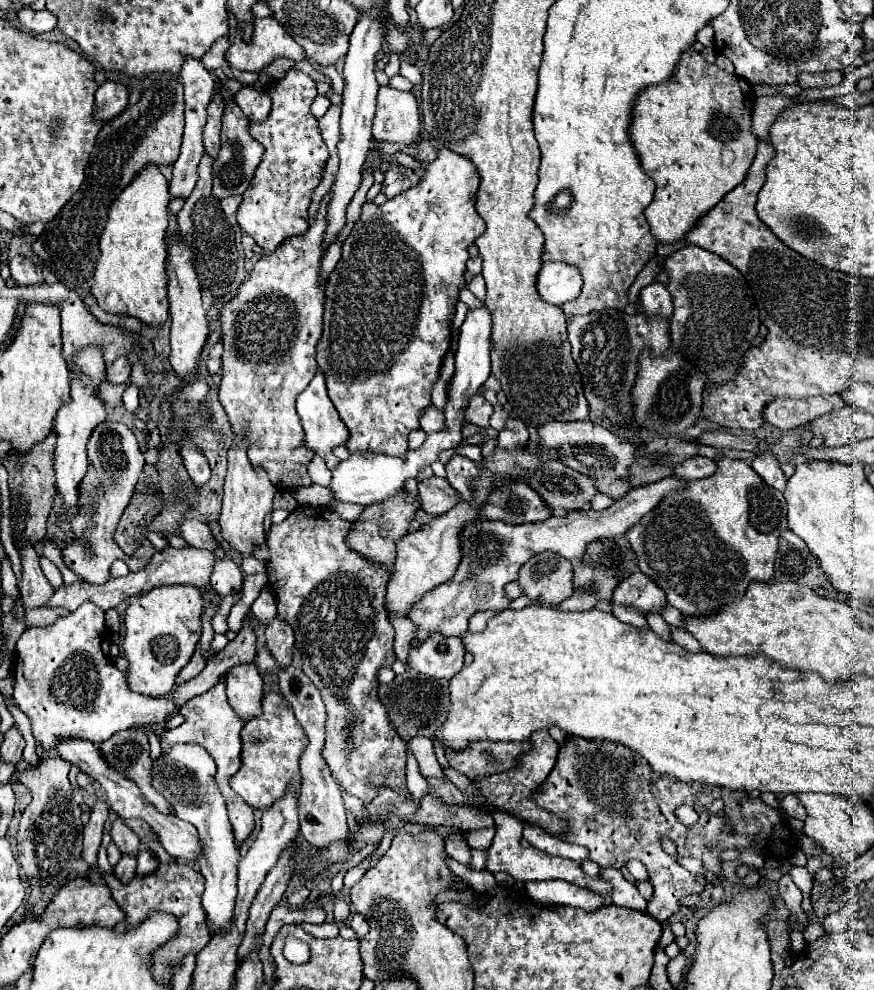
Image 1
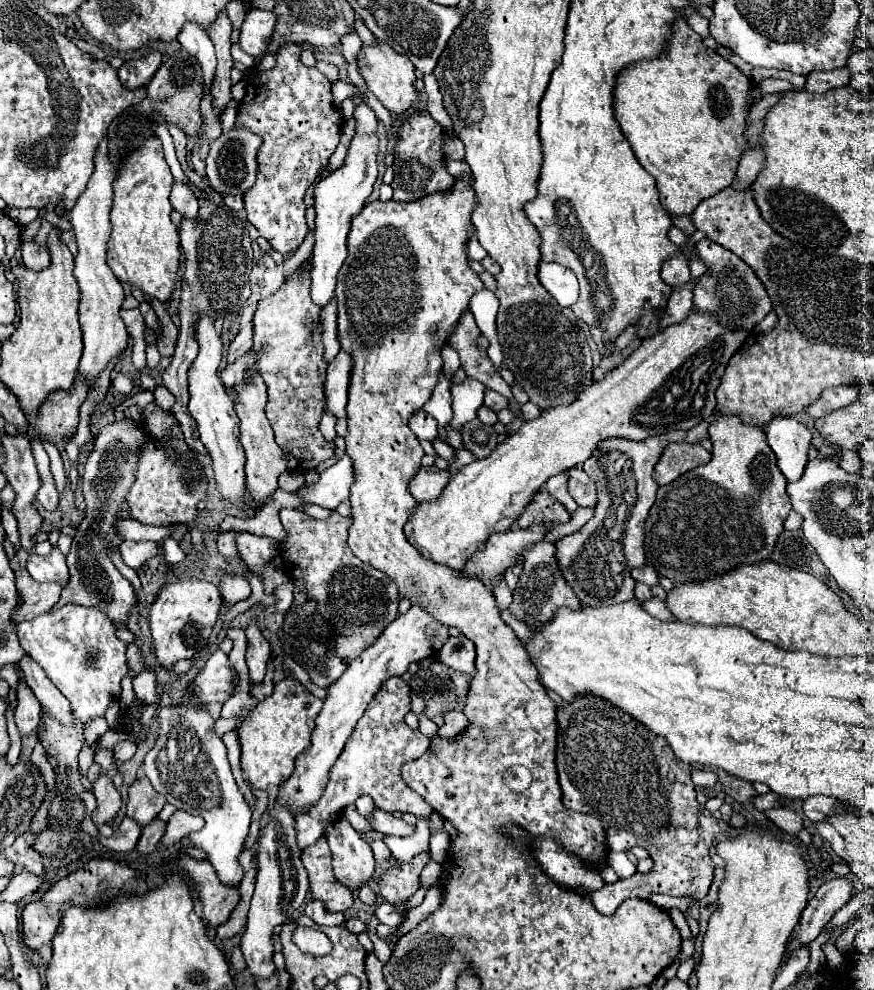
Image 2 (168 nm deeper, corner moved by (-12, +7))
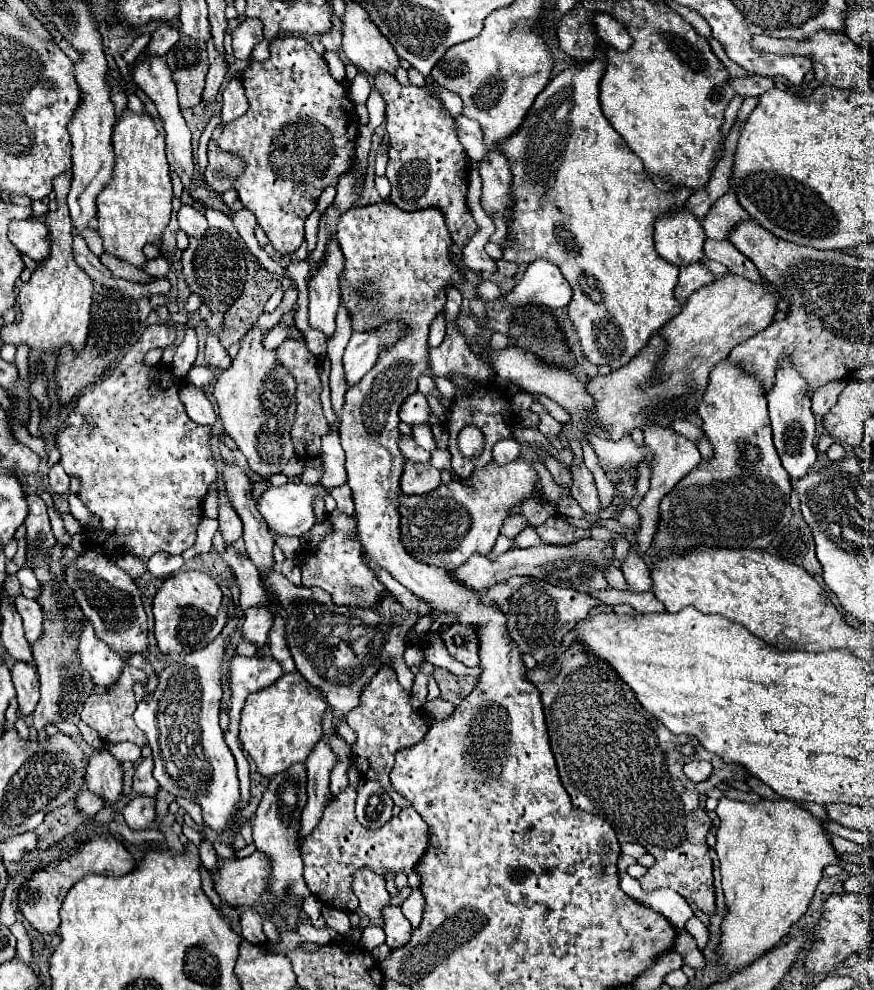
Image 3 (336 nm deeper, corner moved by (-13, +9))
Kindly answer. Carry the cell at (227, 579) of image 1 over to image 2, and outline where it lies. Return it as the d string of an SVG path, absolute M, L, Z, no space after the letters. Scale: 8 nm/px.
M228 530L228 532L220 532L218 534L218 552L224 558L236 558L238 550L236 550L236 530Z

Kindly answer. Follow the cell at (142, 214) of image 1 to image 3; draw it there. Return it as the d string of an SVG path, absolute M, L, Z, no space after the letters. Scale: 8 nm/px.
M127 110L115 124L113 148L113 180L107 184L105 192L97 196L97 230L107 254L143 268L147 264L143 246L153 244L163 250L163 230L167 228L171 216L173 186L169 162L165 160L165 130L161 120L149 116L147 112L135 114Z

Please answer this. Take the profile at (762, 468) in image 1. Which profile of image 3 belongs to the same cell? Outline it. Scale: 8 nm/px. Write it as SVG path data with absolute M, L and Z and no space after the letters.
M783 362L777 368L777 382L767 392L767 402L769 402L769 418L771 418L775 448L783 462L783 468L789 472L789 476L793 480L797 480L797 478L805 476L817 460L817 450L813 446L815 418L811 412L811 400L807 396L807 384L799 376L799 372L795 368L791 368L789 362Z

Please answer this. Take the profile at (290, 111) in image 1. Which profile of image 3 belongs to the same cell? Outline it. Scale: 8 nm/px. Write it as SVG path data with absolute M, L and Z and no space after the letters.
M275 38L269 50L271 56L265 62L251 60L245 68L241 82L249 100L249 110L225 126L217 144L225 152L235 152L245 158L247 168L235 182L239 200L255 214L257 224L269 236L273 248L279 254L291 254L305 240L303 224L313 212L323 188L335 186L339 174L345 174L353 166L359 122L355 116L355 106L345 94L345 88L331 78L325 58L315 54L305 38Z

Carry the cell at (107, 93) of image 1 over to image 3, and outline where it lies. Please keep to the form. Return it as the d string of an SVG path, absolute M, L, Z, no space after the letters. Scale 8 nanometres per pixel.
M161 26L149 40L149 44L145 46L145 52L147 56L165 56L169 52L169 48L179 40L179 30L177 28L171 28L171 26Z

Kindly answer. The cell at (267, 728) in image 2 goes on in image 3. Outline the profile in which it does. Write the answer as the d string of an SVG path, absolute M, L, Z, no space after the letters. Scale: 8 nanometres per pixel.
M299 672L283 674L269 688L247 698L241 712L239 740L243 750L255 760L261 776L275 776L297 762L305 762L313 746L321 740L321 720L327 704L321 700L315 686L311 686Z

